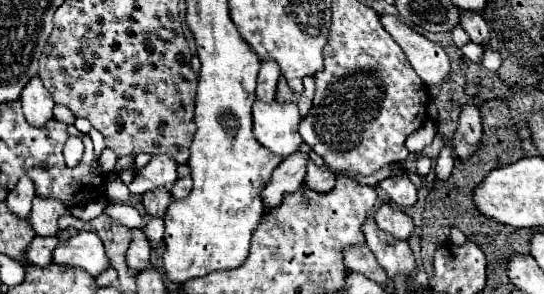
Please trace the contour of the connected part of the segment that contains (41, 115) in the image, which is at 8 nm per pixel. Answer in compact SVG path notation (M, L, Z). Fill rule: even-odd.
M34 77L22 91L20 97L22 109L24 109L24 117L28 119L30 125L42 127L46 121L52 119L52 107L54 101L48 93L48 89L42 85L40 77Z

